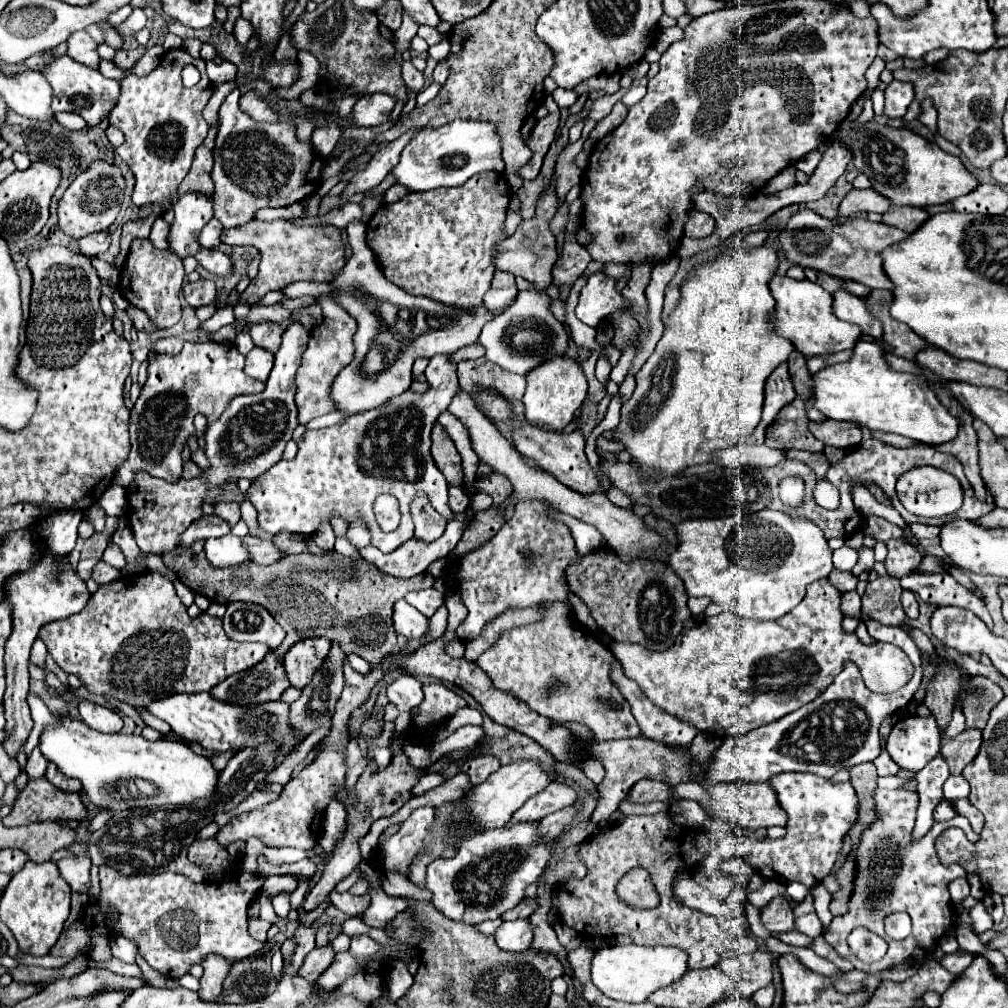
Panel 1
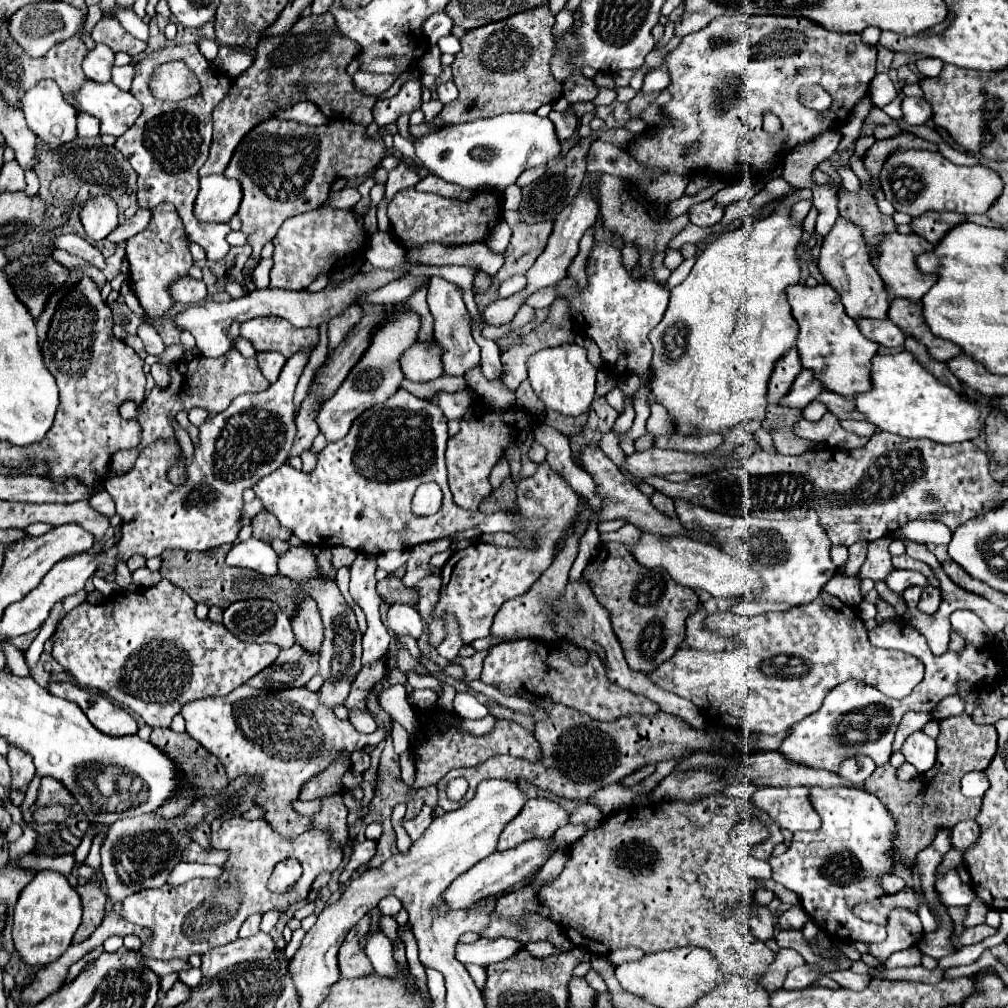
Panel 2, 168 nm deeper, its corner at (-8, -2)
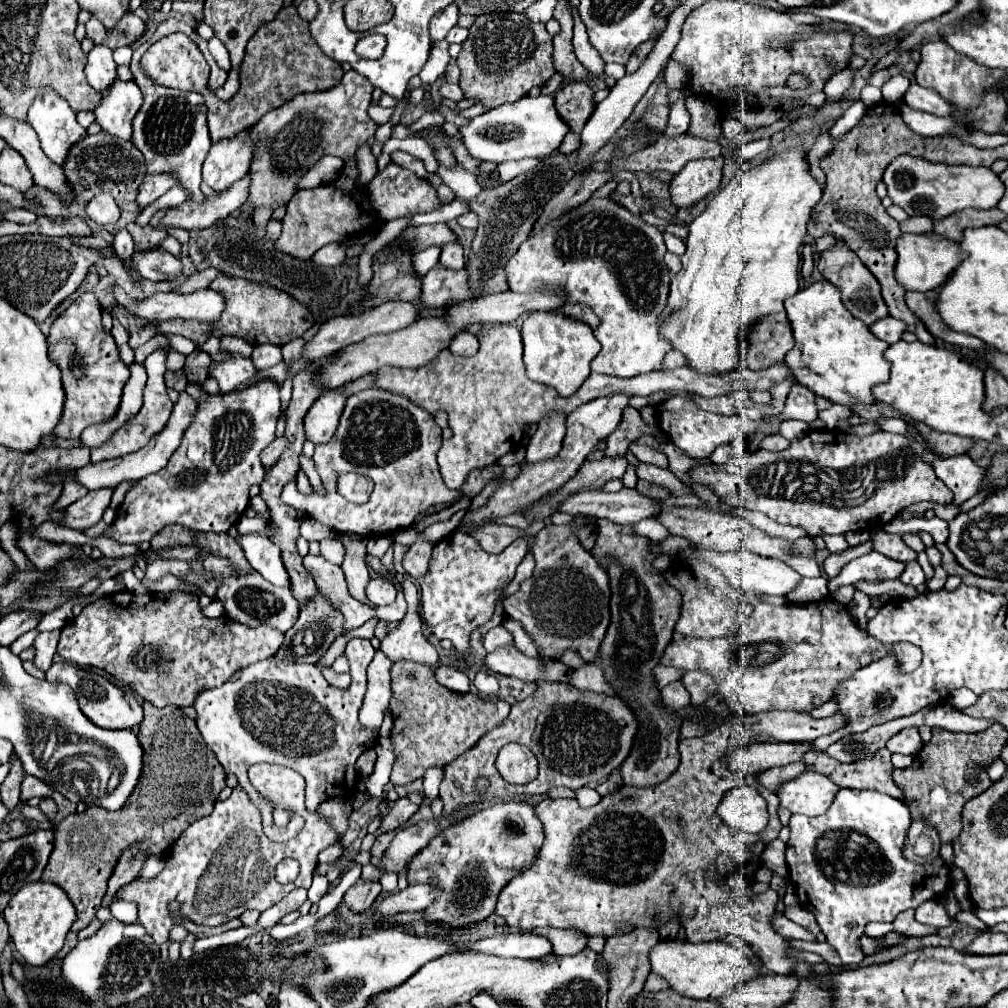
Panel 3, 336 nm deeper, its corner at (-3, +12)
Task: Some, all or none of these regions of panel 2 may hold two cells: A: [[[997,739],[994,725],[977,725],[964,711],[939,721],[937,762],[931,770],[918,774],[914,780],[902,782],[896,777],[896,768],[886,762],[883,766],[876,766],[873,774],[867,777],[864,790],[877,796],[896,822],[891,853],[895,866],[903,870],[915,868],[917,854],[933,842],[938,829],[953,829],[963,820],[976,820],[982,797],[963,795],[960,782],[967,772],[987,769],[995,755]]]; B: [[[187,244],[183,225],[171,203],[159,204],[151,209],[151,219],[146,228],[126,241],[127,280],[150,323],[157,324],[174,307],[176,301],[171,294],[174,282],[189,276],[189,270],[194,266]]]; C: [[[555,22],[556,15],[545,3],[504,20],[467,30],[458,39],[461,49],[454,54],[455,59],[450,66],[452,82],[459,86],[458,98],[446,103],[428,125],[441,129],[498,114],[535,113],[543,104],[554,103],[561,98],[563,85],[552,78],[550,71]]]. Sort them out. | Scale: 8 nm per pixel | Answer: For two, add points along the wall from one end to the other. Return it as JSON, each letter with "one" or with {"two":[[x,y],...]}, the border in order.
{"A":"one","B":"one","C":"one"}

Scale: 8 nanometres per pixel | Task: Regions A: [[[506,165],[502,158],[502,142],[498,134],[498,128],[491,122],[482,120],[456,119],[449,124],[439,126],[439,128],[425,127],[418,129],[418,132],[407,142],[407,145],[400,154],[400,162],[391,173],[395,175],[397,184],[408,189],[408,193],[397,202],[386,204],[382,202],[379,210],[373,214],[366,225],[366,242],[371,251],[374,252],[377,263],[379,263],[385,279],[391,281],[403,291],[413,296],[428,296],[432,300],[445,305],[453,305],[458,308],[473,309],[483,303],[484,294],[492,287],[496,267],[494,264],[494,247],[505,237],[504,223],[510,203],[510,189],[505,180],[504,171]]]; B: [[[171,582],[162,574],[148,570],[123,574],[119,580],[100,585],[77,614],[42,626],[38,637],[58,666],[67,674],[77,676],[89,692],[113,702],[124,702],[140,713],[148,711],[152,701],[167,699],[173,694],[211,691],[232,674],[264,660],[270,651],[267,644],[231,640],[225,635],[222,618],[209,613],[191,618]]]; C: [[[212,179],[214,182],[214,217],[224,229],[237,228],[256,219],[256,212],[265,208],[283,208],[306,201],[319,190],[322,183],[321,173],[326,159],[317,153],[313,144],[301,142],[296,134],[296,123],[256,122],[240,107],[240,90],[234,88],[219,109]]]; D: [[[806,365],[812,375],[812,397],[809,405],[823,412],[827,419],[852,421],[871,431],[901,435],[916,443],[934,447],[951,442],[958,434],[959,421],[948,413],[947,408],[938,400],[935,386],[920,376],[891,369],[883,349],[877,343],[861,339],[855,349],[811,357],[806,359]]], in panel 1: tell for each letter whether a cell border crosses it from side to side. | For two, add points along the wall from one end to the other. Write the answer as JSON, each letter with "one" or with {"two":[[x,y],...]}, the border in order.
{"A":{"two":[[503,175],[496,171],[484,171],[471,176],[461,185],[409,192]]},"B":"one","C":"one","D":{"two":[[852,350],[845,361],[828,365],[812,375]]}}

